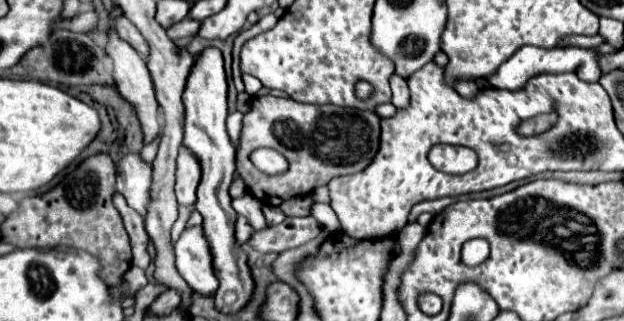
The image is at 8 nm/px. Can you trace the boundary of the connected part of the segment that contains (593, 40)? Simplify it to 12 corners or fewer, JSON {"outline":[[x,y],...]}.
{"outline":[[573,35],[560,46],[592,48],[604,44],[604,36]]}

